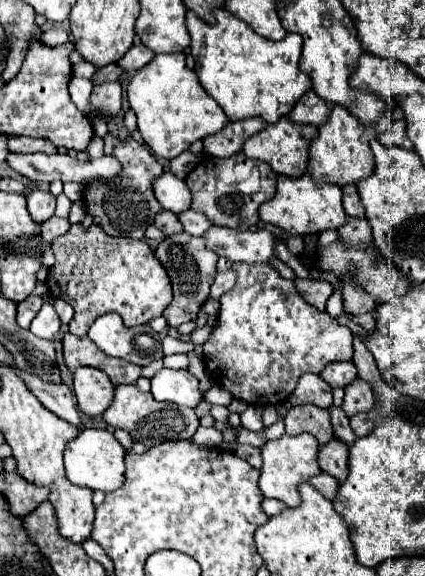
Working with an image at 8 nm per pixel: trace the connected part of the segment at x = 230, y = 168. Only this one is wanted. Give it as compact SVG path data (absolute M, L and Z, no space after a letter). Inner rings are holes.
M237 152L229 158L215 158L215 156L207 156L203 158L197 168L185 178L191 194L193 194L193 204L191 208L195 212L203 212L207 218L211 218L211 222L215 226L227 226L227 228L239 228L239 230L249 230L251 226L255 226L259 222L259 206L267 200L273 198L275 194L275 180L277 174L261 160L251 160L247 158L243 152ZM257 168L261 172L261 188L255 194L241 194L235 188L235 182L245 180L251 170Z

